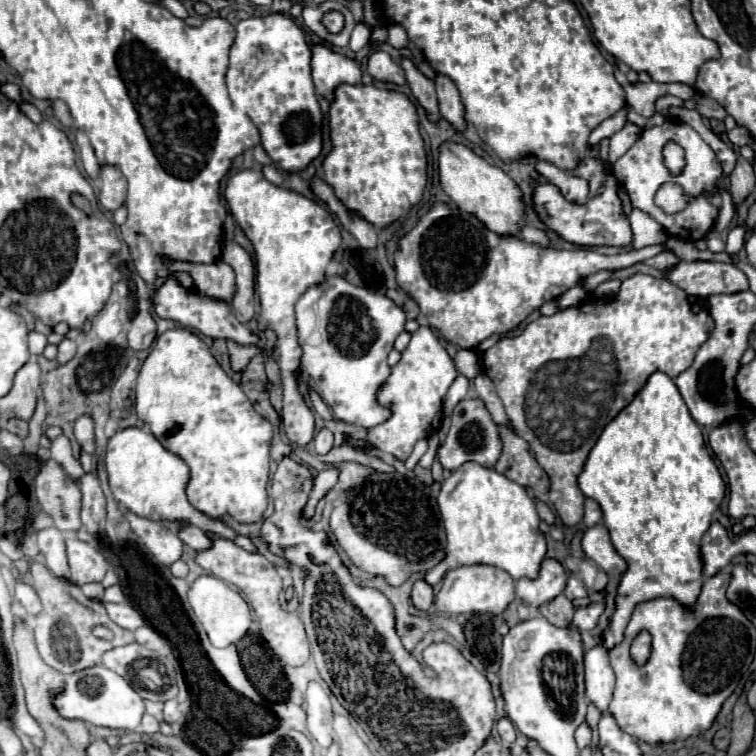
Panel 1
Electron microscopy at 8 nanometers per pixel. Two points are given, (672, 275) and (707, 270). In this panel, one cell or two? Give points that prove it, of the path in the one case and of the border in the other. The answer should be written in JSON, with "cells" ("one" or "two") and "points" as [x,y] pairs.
{"cells":"one","points":[[707,269]]}

